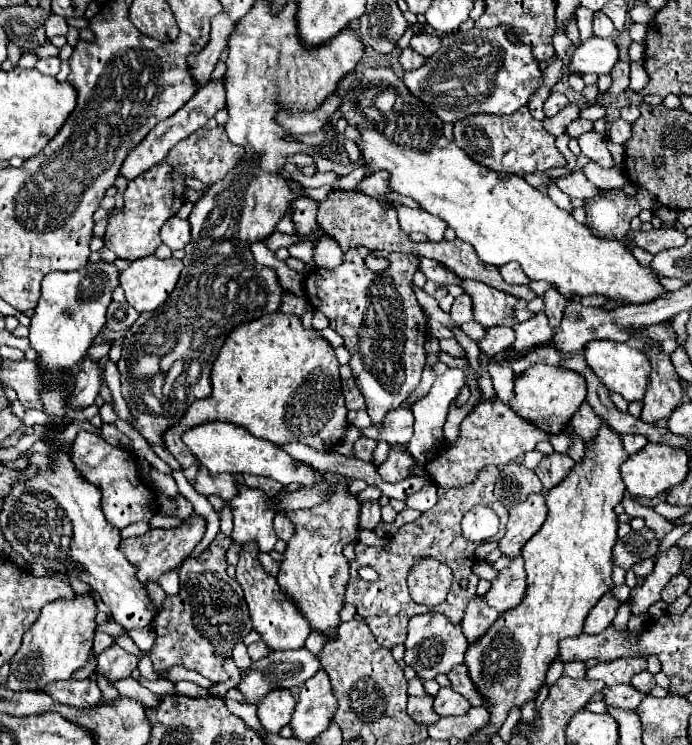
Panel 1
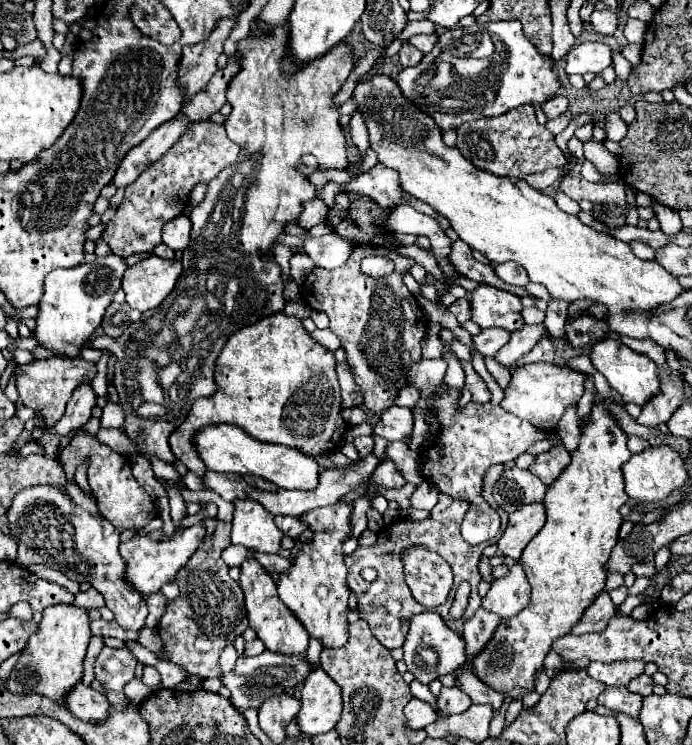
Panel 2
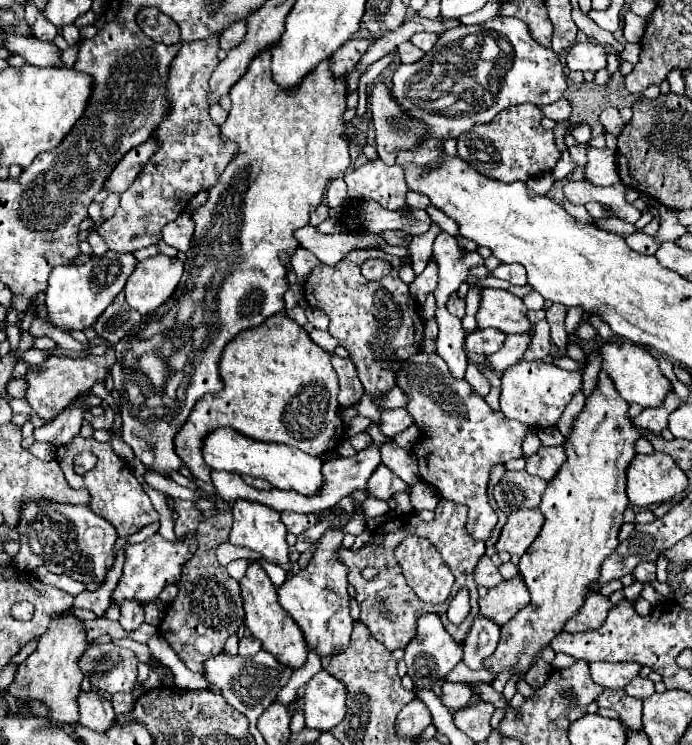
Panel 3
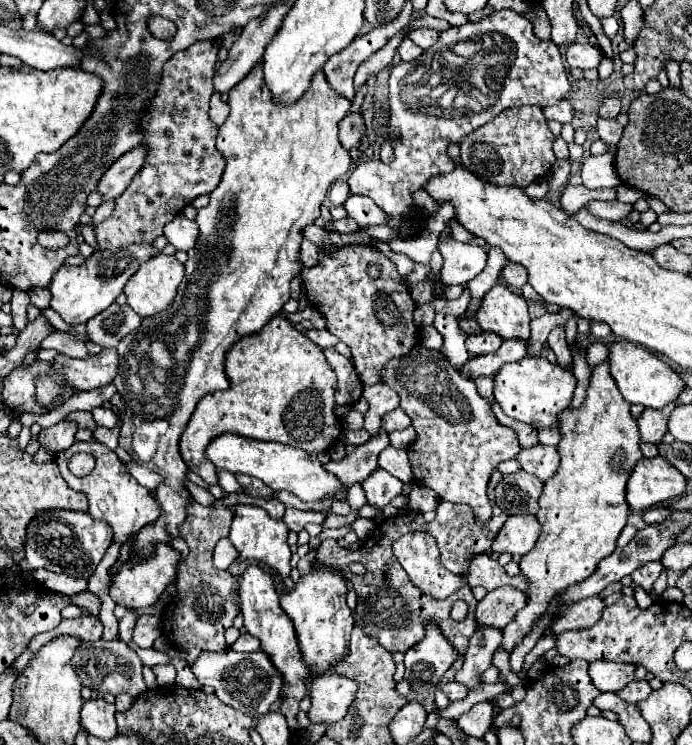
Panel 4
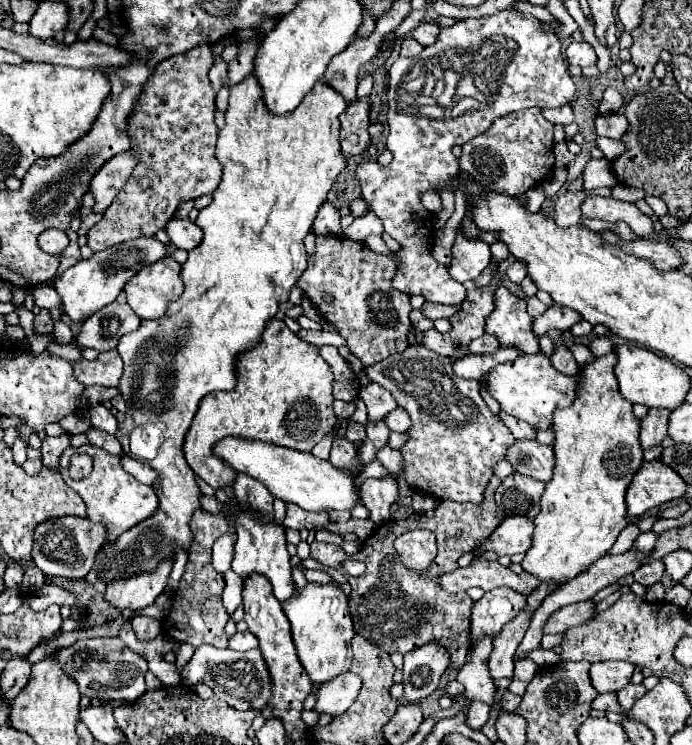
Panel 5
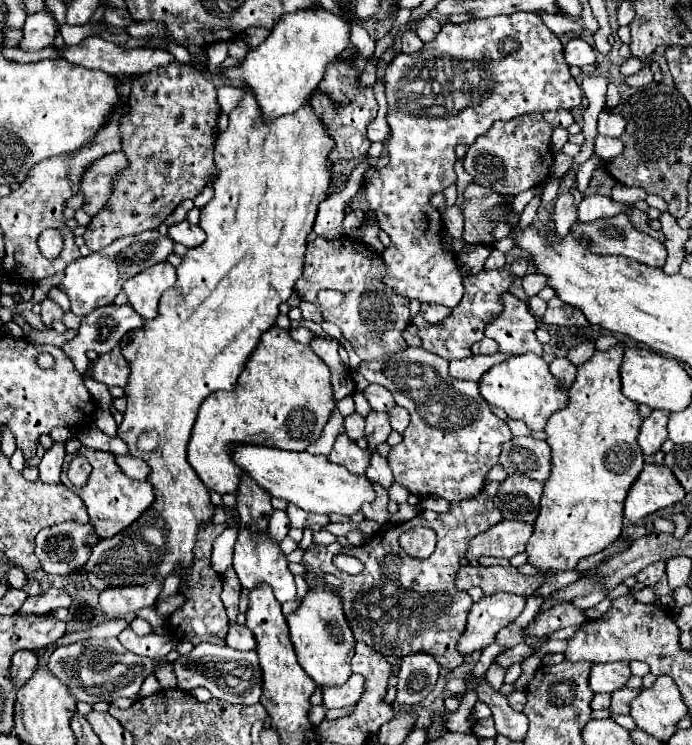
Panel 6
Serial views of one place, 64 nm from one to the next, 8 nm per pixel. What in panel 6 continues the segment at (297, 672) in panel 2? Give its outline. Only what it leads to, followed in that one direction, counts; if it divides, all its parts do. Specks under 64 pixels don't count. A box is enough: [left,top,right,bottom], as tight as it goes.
[172,642,262,704]

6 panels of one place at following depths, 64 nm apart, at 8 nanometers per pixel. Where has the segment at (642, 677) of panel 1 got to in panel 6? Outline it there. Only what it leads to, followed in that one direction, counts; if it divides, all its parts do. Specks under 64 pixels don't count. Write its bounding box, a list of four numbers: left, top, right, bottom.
[610,690,638,714]

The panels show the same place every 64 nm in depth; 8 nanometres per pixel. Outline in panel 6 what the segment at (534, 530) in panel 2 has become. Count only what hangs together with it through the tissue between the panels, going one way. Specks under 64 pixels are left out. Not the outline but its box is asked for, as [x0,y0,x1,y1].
[466,520,532,558]

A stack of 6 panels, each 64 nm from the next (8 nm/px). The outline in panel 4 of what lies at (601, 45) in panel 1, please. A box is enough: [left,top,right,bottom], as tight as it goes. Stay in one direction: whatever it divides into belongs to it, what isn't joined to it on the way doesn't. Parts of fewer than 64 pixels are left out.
[566,42,602,70]

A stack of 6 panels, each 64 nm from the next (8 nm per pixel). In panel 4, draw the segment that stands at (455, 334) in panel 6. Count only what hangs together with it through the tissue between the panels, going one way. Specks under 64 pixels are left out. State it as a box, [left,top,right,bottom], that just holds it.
[420,314,482,350]

